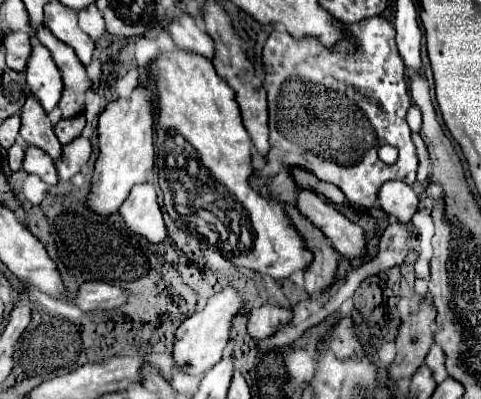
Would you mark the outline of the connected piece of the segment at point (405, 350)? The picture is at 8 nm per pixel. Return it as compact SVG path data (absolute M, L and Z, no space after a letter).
M431 301L429 305L421 305L421 311L417 315L411 315L407 321L403 321L397 335L395 367L389 367L387 371L391 381L411 377L423 365L423 357L427 355L433 341L433 321L435 307L431 305Z

